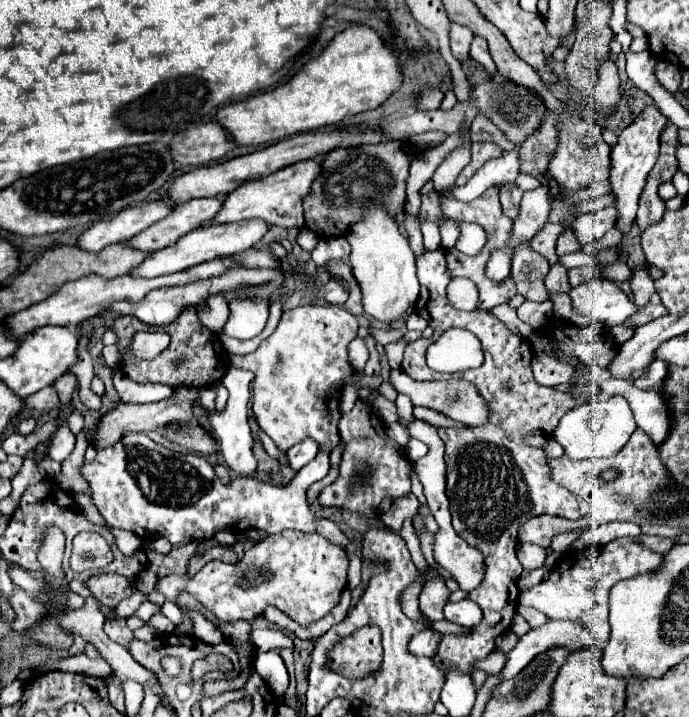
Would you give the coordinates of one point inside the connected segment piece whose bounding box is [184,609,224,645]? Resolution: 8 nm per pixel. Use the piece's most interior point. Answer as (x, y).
(203, 629)

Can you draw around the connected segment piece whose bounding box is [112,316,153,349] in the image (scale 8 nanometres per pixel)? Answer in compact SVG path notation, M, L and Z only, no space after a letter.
M121 316L116 319L116 323L114 323L114 331L116 331L116 335L118 335L118 347L128 347L128 343L130 343L130 339L132 339L132 335L137 333L137 331L146 331L153 329L153 327L141 322L134 316Z

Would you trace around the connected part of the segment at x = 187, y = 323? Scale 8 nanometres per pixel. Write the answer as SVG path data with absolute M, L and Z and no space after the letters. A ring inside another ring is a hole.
M186 307L178 317L176 321L172 321L170 325L162 327L162 331L166 331L172 341L170 345L160 353L156 355L154 359L146 361L146 359L138 359L138 357L132 357L132 355L124 355L122 363L120 363L120 369L134 381L138 383L164 383L164 385L170 385L170 387L180 387L180 385L192 385L192 387L210 387L214 385L216 381L220 381L228 369L228 353L226 349L222 347L220 339L210 331L206 329L198 315L196 315L196 307ZM184 357L186 361L176 365L176 361Z

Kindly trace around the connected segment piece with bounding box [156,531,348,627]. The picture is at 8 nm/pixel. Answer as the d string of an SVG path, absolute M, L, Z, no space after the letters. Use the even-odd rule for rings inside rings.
M284 531L282 535L270 535L264 541L252 545L244 557L236 563L222 563L222 561L210 561L206 563L194 577L188 575L170 575L162 577L156 585L158 591L164 593L166 599L174 599L178 593L186 591L190 593L196 601L206 605L210 611L216 613L222 621L252 621L254 617L262 615L266 605L276 605L282 613L286 613L290 619L294 619L298 625L306 627L324 615L332 611L332 607L338 605L340 595L346 587L346 569L348 569L348 559L346 553L340 545L334 545L326 541L322 535L302 535L300 531Z

